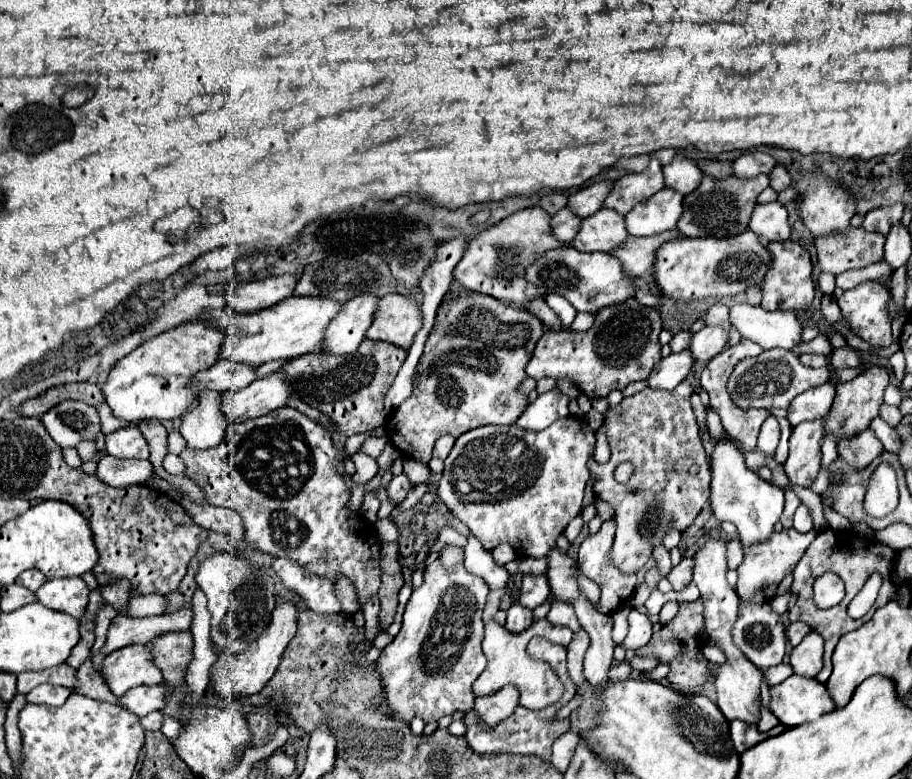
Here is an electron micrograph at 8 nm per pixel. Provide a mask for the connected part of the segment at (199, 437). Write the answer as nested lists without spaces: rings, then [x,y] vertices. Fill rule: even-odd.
[[[203,391],[199,395],[199,405],[183,417],[181,435],[191,449],[209,449],[217,447],[229,429],[229,419],[221,415],[221,391]]]

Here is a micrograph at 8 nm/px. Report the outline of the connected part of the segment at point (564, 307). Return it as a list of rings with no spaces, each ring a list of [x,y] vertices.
[[[547,297],[547,305],[559,315],[559,319],[561,319],[561,323],[565,327],[569,327],[573,323],[577,311],[575,311],[575,307],[565,297]]]

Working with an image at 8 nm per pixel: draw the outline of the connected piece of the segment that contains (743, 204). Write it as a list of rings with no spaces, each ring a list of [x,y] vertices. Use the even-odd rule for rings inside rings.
[[[729,175],[725,179],[703,177],[701,185],[689,193],[683,201],[683,215],[677,229],[685,237],[733,237],[749,229],[749,219],[757,205],[759,193],[769,187],[769,175],[757,175],[753,179],[735,179]]]

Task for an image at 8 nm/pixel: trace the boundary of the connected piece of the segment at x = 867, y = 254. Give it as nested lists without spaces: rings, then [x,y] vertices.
[[[849,227],[847,235],[815,239],[817,263],[821,271],[839,275],[847,269],[861,269],[883,259],[883,233],[871,233],[863,227]]]

